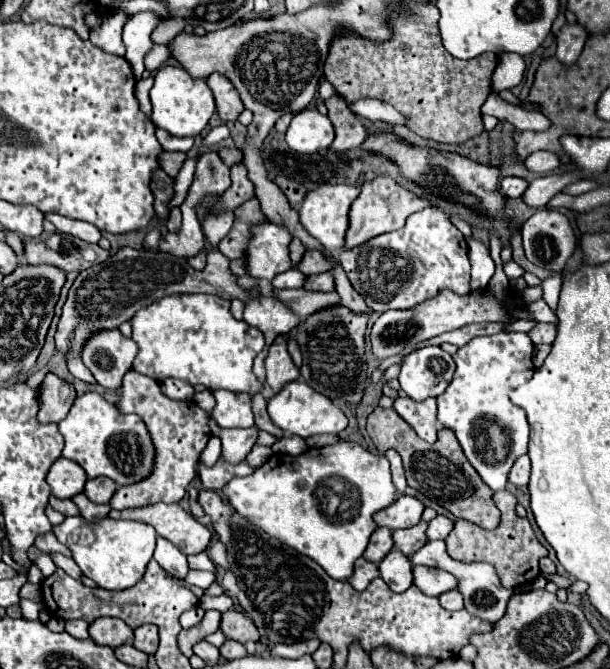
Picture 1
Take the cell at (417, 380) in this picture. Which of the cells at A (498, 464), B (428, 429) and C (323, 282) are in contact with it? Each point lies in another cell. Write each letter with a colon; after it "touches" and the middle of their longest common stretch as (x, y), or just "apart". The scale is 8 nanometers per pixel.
A: touches (453, 375)
B: touches (420, 401)
C: apart

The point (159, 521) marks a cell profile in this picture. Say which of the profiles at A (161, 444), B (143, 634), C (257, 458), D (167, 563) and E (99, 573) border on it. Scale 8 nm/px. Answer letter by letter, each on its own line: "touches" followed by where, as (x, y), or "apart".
A: touches (144, 505)
B: apart
C: apart
D: touches (173, 544)
E: touches (136, 520)

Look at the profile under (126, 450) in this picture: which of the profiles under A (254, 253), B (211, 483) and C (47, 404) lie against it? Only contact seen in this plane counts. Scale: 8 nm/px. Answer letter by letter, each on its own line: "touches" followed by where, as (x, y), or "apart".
A: apart
B: apart
C: touches (69, 411)

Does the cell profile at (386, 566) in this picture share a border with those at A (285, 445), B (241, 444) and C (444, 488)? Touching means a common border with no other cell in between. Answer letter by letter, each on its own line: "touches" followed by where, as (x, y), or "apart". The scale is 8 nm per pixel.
A: apart
B: apart
C: apart

